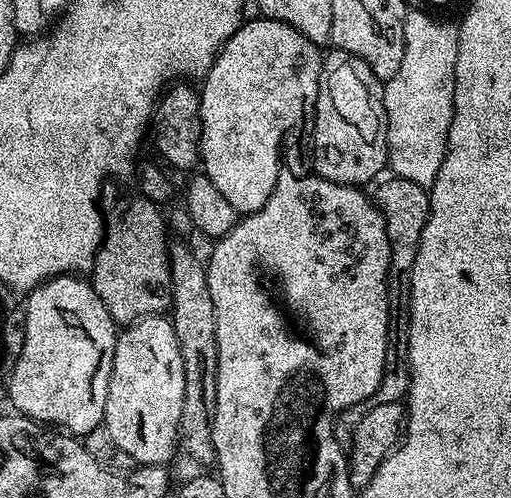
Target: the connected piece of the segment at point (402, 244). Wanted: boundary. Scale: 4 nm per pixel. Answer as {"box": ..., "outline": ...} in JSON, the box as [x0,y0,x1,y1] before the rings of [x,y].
{"box":[374,176,428,402],"outline":[[[395,176],[389,179],[389,182],[381,181],[380,191],[374,194],[374,201],[384,214],[388,239],[392,245],[392,267],[388,270],[388,351],[384,375],[374,395],[376,402],[400,402],[408,392],[408,375],[402,372],[402,336],[408,333],[408,309],[410,308],[408,283],[412,277],[414,256],[418,256],[422,228],[428,219],[428,190],[414,184],[414,180]]]}

